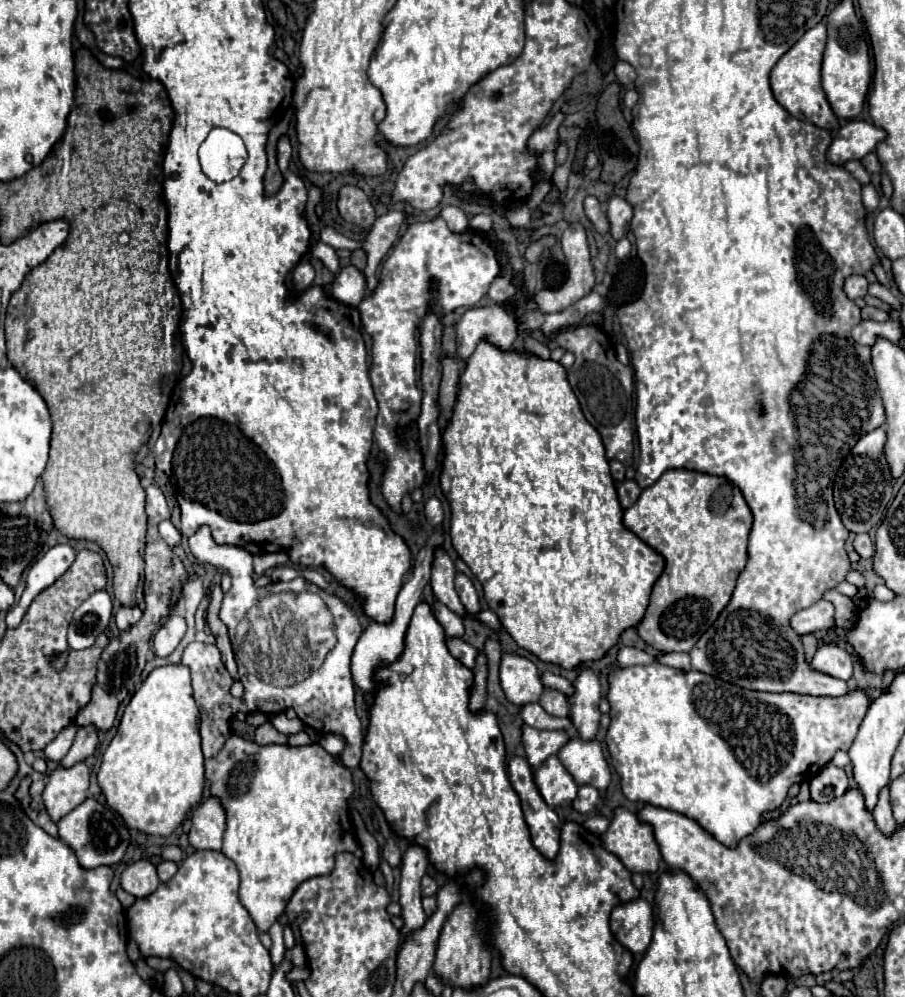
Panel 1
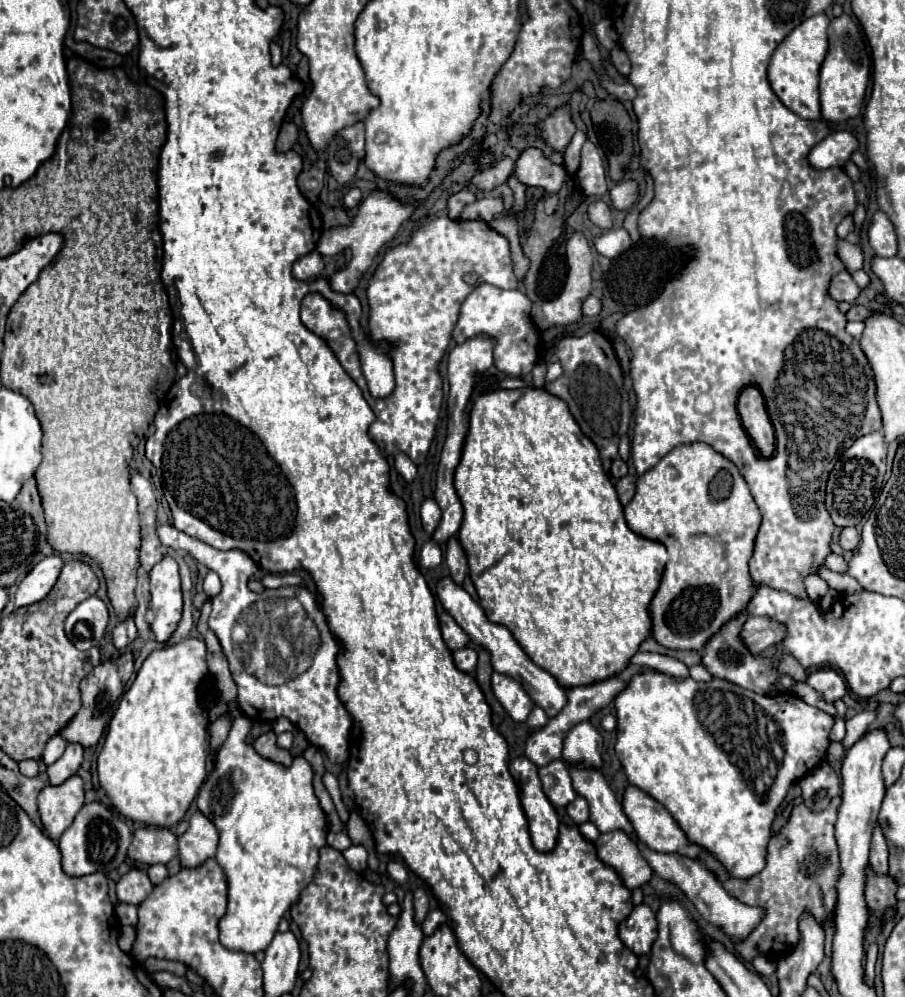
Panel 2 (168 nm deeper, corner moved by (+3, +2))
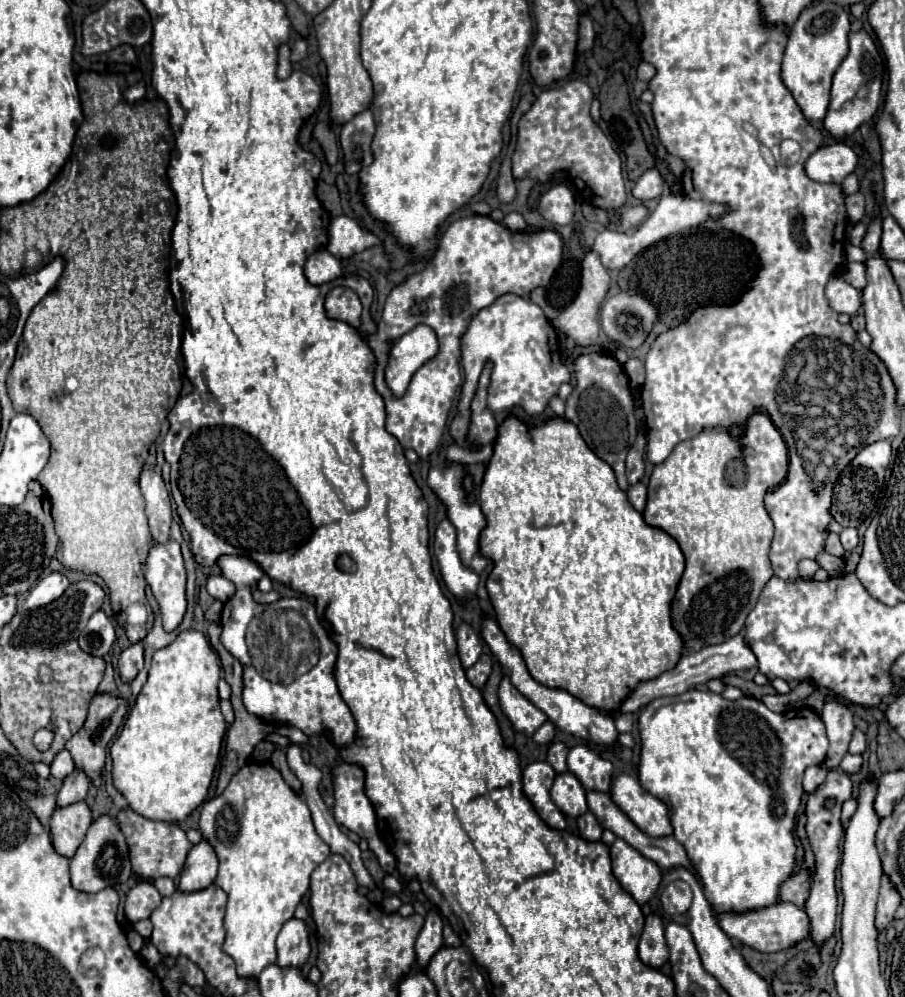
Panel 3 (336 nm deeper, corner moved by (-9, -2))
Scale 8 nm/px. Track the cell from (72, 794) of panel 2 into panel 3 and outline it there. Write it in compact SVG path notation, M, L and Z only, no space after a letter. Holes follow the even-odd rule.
M76 802L66 808L56 808L50 820L50 836L54 850L60 856L72 858L72 854L76 854L80 842L84 840L90 824L92 816L86 802Z

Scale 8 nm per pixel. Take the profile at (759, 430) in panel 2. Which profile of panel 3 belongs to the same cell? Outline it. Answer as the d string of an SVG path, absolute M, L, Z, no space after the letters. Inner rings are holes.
M764 412L752 414L738 436L732 436L728 428L708 428L692 440L680 442L662 464L654 466L644 520L650 526L668 532L686 556L686 570L672 602L672 620L688 650L702 650L704 646L720 644L736 636L744 628L746 616L756 604L764 584L772 578L774 572L768 550L774 536L774 524L764 508L764 496L786 478L786 472L788 448L778 428Z

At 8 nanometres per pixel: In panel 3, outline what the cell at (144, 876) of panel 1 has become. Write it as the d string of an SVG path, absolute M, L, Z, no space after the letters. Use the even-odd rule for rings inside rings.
M152 882L136 884L126 896L126 904L124 904L126 920L130 924L136 924L144 918L150 918L152 910L156 910L156 906L160 906L160 902L162 902L162 896L154 888Z

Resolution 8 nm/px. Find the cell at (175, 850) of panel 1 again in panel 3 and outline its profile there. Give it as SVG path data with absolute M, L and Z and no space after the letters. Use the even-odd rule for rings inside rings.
M124 808L118 812L116 822L128 842L128 850L130 850L130 862L132 862L132 870L134 874L142 876L142 878L160 878L160 876L168 876L168 878L176 878L182 868L184 868L184 860L192 848L192 844L186 838L186 832L182 828L178 828L178 824L172 822L152 822L140 814L136 814L130 808Z

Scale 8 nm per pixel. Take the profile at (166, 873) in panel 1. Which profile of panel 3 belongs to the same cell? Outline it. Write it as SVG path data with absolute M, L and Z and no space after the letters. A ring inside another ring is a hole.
M156 878L156 880L154 880L154 886L156 886L156 890L158 890L162 896L172 896L172 894L176 892L174 880L170 880L170 878Z

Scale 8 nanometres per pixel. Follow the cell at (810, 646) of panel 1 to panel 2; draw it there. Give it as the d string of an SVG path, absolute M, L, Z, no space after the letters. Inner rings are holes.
M784 654L782 656L782 660L780 660L780 670L784 672L784 674L790 674L792 678L796 678L796 680L800 680L800 682L804 682L806 680L806 670L804 670L804 666L800 666L800 662L796 662L796 658L792 658L792 654Z

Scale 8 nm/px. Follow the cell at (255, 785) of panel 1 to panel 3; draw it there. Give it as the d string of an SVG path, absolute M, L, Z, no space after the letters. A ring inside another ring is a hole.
M246 764L220 796L204 802L200 812L200 832L218 856L220 866L214 884L228 894L226 940L222 950L232 956L240 978L254 980L264 966L276 962L276 936L284 922L294 916L298 902L308 892L310 874L328 858L330 848L316 834L304 796L296 794L270 764Z

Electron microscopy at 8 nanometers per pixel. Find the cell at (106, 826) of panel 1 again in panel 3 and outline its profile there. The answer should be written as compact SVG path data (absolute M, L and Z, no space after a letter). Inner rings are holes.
M100 816L92 822L88 828L88 834L84 842L80 844L78 852L70 860L70 878L72 886L80 892L100 892L106 886L118 886L124 884L132 874L130 858L128 858L128 846L126 840L116 824L116 820L108 816Z

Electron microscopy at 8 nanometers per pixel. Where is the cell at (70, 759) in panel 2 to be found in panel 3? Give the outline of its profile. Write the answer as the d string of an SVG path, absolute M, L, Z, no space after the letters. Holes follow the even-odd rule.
M76 768L68 778L64 778L64 784L58 792L58 806L64 808L64 806L84 800L88 786L90 786L90 780L86 778L86 774L80 768Z

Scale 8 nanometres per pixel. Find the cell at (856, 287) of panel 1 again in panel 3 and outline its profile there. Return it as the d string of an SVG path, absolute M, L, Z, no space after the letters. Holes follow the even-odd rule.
M834 274L828 280L826 298L828 298L828 304L832 306L832 310L844 312L844 314L850 314L850 316L854 316L862 306L860 290L852 288L848 282L844 282L844 278L840 274Z

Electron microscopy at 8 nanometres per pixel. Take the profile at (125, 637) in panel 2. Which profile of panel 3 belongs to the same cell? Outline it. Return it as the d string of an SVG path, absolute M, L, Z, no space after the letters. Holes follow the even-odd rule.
M132 644L130 648L126 648L122 654L120 654L120 660L118 660L118 672L120 672L120 678L130 684L136 674L142 670L144 666L144 650L142 650L142 644Z

